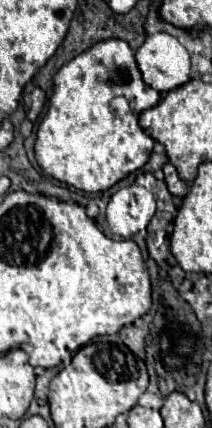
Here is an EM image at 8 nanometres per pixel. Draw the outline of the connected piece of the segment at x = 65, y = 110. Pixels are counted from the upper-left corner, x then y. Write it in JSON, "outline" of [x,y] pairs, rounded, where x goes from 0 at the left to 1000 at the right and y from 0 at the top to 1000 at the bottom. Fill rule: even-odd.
{"outline":[[[575,91],[472,96],[462,105],[406,114],[330,147],[311,147],[255,180],[255,213],[236,227],[236,245],[170,306],[160,353],[170,353],[179,386],[198,390],[208,404],[245,409],[255,418],[321,428],[358,442],[387,442],[406,451],[519,442],[538,428],[557,428],[623,400],[660,395],[698,376],[726,325],[660,301],[651,269],[726,250],[745,236],[755,236],[755,217],[670,189],[670,171],[632,143],[632,119],[604,110],[604,100]],[[538,227],[604,231],[613,259],[585,273],[547,273],[519,259],[519,236]]]}

